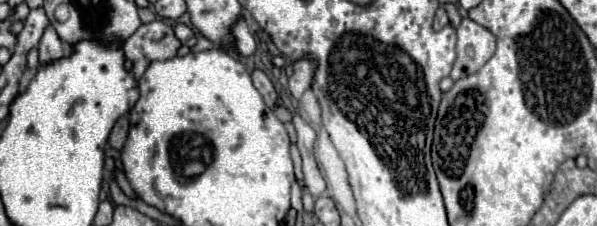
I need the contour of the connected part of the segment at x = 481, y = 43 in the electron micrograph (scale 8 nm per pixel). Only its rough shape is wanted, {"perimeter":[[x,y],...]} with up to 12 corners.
{"perimeter":[[470,18],[456,32],[458,58],[450,72],[460,80],[488,62],[494,34]]}

